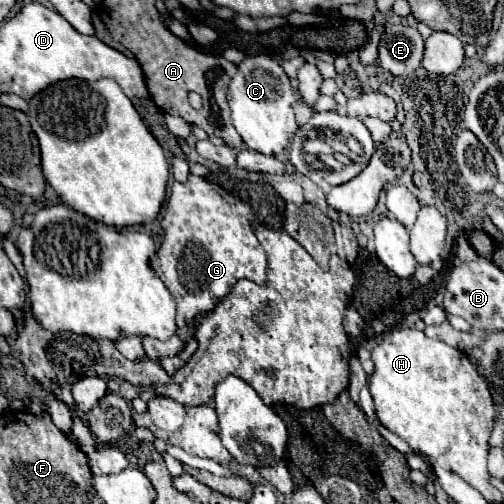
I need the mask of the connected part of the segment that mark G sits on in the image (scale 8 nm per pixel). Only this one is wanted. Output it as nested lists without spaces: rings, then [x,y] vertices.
[[[192,175],[186,183],[172,183],[170,199],[166,203],[166,213],[162,217],[164,239],[158,249],[160,269],[164,273],[164,283],[176,303],[176,325],[184,327],[200,313],[210,313],[232,289],[238,279],[252,279],[264,285],[266,275],[266,253],[258,243],[252,229],[252,209],[248,203],[236,199],[220,185],[206,181],[204,177]]]

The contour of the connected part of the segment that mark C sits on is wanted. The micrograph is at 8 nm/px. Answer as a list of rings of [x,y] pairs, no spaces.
[[[268,55],[246,57],[238,65],[238,73],[228,87],[228,103],[232,111],[232,123],[244,143],[262,155],[280,155],[288,147],[296,133],[294,105],[296,95],[290,87],[290,79],[284,69]]]

